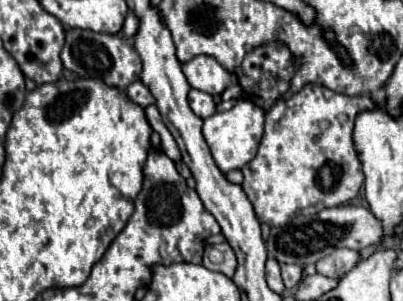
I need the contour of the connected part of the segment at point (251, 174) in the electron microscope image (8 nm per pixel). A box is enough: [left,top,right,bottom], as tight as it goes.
[243,85,375,225]

